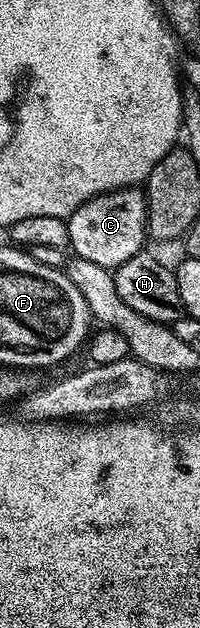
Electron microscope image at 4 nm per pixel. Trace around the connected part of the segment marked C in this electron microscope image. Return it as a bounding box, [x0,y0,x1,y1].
[69,186,148,269]

